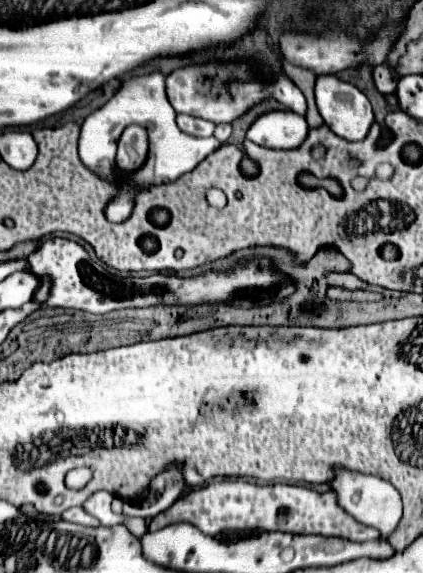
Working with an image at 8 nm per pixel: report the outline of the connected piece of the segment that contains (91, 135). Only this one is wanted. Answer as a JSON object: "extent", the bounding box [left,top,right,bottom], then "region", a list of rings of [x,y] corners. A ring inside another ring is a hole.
{"extent":[79,73,219,185],"region":[[[153,73],[147,77],[135,77],[129,79],[121,85],[121,89],[95,113],[91,113],[83,125],[81,125],[81,135],[79,135],[79,157],[81,163],[87,165],[93,173],[99,177],[109,179],[109,175],[115,171],[115,149],[119,135],[123,129],[131,123],[141,125],[149,133],[149,151],[155,153],[155,185],[165,185],[181,175],[193,171],[207,155],[211,155],[217,147],[219,141],[215,137],[191,137],[183,133],[177,127],[175,121],[175,109],[167,101],[165,93],[165,77],[161,73]]]}

